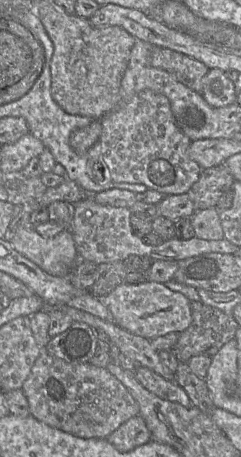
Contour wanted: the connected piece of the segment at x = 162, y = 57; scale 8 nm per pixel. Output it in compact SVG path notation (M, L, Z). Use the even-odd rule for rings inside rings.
M153 46L151 64L153 67L173 74L178 81L200 94L202 80L209 71L204 63L183 53L160 46Z

